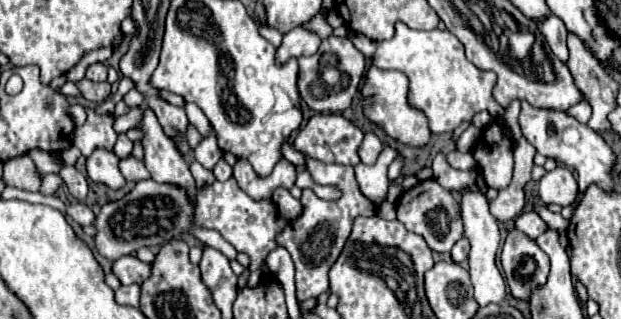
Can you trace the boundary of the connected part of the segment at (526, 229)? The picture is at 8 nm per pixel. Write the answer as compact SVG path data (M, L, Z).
M525 211L515 219L515 229L523 231L529 239L535 241L541 233L547 231L547 223L535 211Z

